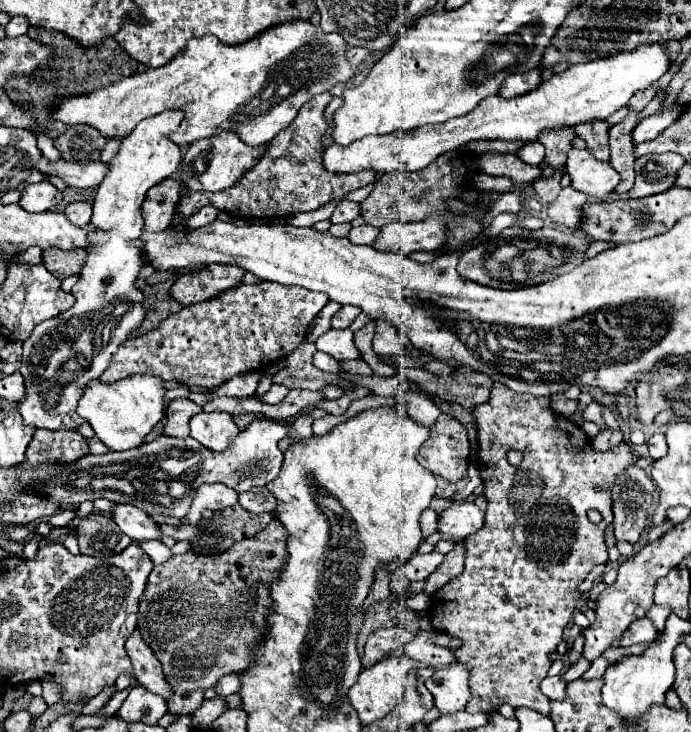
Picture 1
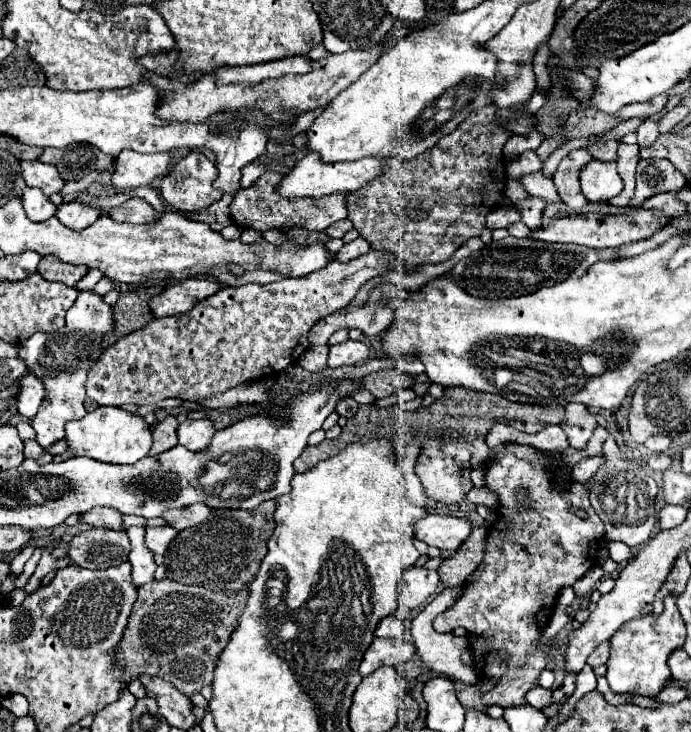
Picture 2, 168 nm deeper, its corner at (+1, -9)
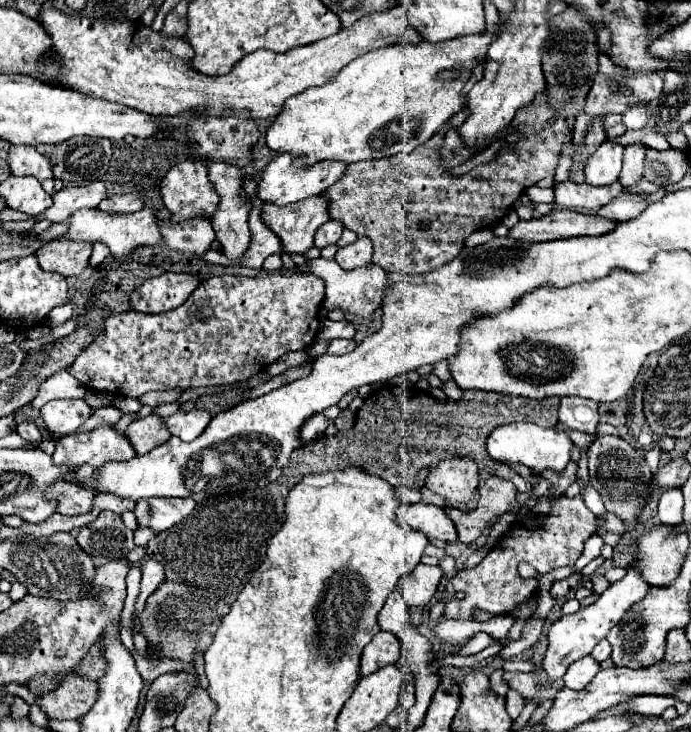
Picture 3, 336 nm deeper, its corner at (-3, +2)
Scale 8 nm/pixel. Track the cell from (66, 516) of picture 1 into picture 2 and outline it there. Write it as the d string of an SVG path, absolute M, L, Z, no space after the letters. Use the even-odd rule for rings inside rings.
M28 546L22 549L13 559L13 561L10 563L10 572L11 574L17 574L20 575L23 572L23 568L27 560L30 558L30 556L33 554L33 551L35 548L33 546Z

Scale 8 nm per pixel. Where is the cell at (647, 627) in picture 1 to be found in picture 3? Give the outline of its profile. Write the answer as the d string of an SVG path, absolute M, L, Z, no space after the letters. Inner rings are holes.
M603 639L599 642L599 645L596 645L593 651L591 651L591 656L595 661L601 663L610 657L611 651L612 649L609 642L606 639Z

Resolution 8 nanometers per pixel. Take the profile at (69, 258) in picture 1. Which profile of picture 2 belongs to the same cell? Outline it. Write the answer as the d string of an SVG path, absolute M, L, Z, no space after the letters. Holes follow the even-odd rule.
M43 256L41 262L39 262L37 272L41 272L41 276L45 280L63 282L65 286L75 286L87 274L85 268L73 266L73 264L65 264L65 262L57 260L55 256Z

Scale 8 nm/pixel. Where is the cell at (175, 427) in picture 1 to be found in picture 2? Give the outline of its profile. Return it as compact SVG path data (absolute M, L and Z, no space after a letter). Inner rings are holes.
M167 416L163 422L159 422L155 428L153 428L153 446L149 450L151 456L155 454L161 454L165 450L171 450L173 446L177 446L177 418L175 416Z

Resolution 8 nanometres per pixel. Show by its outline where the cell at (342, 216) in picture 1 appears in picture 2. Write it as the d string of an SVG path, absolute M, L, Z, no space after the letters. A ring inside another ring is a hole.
M345 218L345 220L339 220L339 222L331 224L331 226L327 228L327 234L331 236L331 239L342 239L351 229L353 229L353 222Z

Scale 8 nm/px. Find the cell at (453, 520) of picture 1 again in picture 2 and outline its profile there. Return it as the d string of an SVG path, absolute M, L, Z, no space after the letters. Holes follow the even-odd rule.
M429 514L427 518L417 522L415 536L429 546L457 550L471 534L473 526L465 518L445 516L445 514Z

